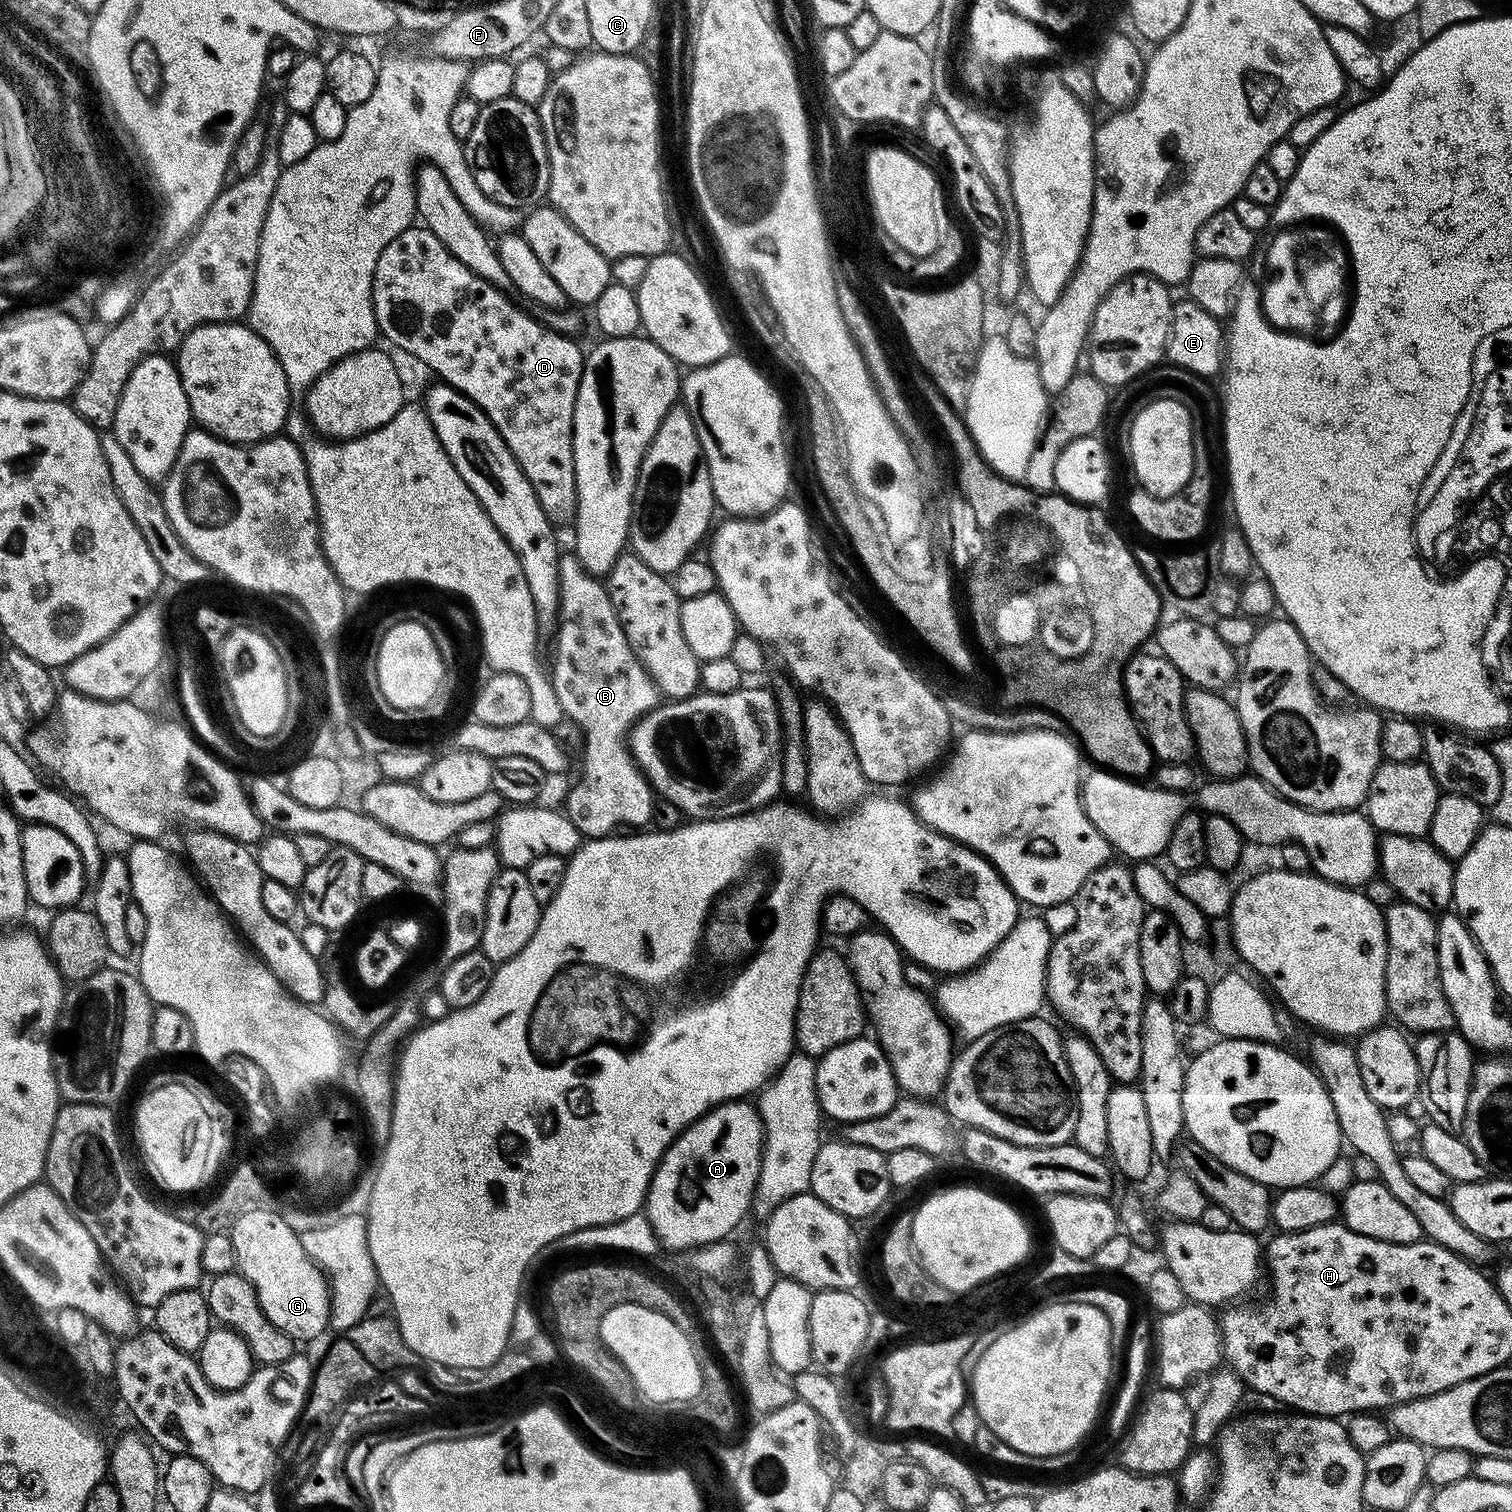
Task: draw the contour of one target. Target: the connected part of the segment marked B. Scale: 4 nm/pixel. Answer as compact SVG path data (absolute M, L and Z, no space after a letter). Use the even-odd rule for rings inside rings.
M561 555L558 562L558 594L560 608L556 611L556 649L552 652L552 692L556 695L555 703L564 712L567 719L578 725L581 733L592 736L608 736L608 740L588 740L584 744L584 769L580 772L580 781L568 792L566 814L574 826L578 826L581 837L603 838L615 833L623 824L633 824L633 829L640 830L652 816L652 786L643 772L637 767L627 747L620 748L622 734L627 733L641 716L652 711L658 704L656 685L648 677L648 672L634 654L620 620L616 616L616 607L608 597L607 587L597 577L592 576L582 567L575 555Z

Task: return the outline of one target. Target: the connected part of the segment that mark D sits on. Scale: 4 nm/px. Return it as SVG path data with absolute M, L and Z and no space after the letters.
M413 226L406 229L402 234L398 234L398 238L394 238L394 242L390 242L390 246L386 246L386 250L382 250L382 254L378 254L378 266L374 270L374 278L372 279L372 309L376 315L379 335L383 339L385 336L394 347L401 348L406 355L421 360L430 371L440 375L437 377L443 383L466 394L466 398L470 398L470 402L474 402L480 407L486 414L486 418L490 418L490 422L494 422L498 434L502 434L506 446L514 454L514 458L526 474L530 486L534 486L534 494L538 498L546 518L556 526L561 526L560 524L571 525L576 519L576 475L574 474L574 446L572 445L574 406L578 398L578 386L584 369L585 353L580 352L579 346L572 341L575 339L571 335L556 332L548 327L543 319L535 320L530 313L516 308L515 302L507 296L508 294L505 289L497 288L495 284L478 278L478 274L474 274L474 270L466 270L466 266L462 266L462 262L458 262L458 258L454 258L454 254L450 254L450 250L446 250L446 246L442 246L442 242L438 242L434 233L423 226Z

